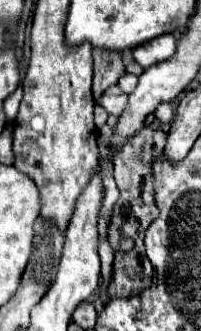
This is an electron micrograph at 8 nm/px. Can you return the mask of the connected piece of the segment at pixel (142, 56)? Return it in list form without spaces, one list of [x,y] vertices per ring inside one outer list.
[[[170,33],[168,35],[160,35],[160,37],[140,45],[140,47],[132,49],[134,61],[140,63],[144,69],[148,69],[150,65],[168,61],[176,53],[176,43],[178,43],[178,39],[174,35],[170,35]]]

